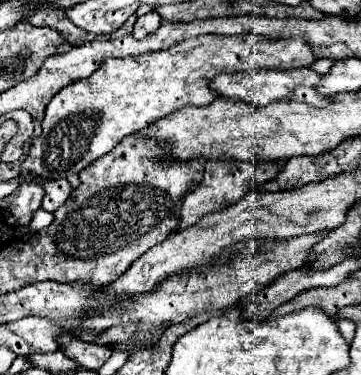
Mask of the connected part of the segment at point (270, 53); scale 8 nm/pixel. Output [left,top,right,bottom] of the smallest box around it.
[20,35,316,181]

